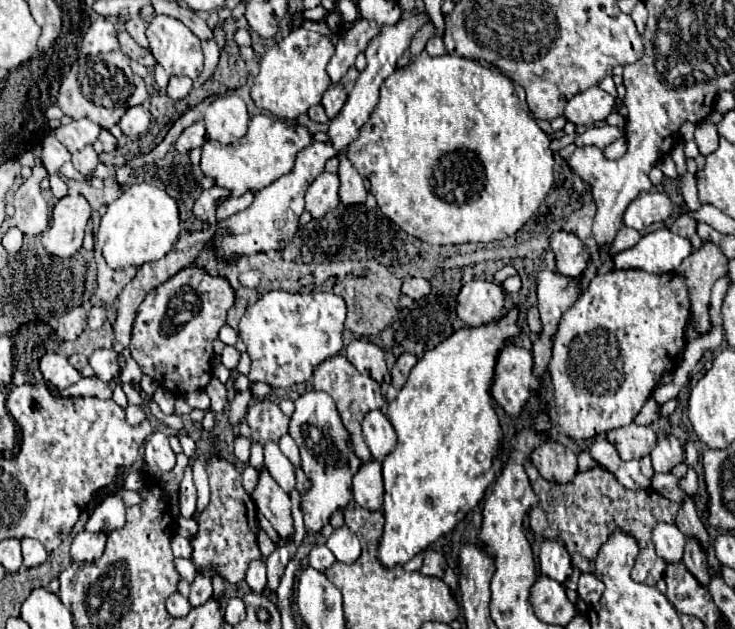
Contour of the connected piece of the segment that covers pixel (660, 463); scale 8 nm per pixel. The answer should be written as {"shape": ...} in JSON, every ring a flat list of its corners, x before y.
{"shape":[[675,435,663,437,651,451,655,473,669,473,677,463,685,459,683,447]]}

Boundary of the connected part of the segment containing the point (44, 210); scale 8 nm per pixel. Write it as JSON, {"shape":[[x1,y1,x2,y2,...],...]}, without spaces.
{"shape":[[33,167,33,175,15,191,15,214,5,219,4,229,19,227,23,235,39,235,49,227,49,207,39,189,41,179,45,177,45,167]]}

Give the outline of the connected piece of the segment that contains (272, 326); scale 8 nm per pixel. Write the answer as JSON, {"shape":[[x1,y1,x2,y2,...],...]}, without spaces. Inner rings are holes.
{"shape":[[269,291,261,295,253,305,247,307,239,321,239,339,247,345,251,357,249,381,267,383,271,387,291,387,311,379,313,369,325,359,337,355,343,349,343,321,345,321,345,301,333,293,287,293]]}

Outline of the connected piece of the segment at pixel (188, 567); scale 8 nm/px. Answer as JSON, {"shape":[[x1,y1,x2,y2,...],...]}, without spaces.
{"shape":[[175,557,175,569,189,584,192,583,193,579,197,575,195,565,193,565,189,559,181,559,181,557]]}

